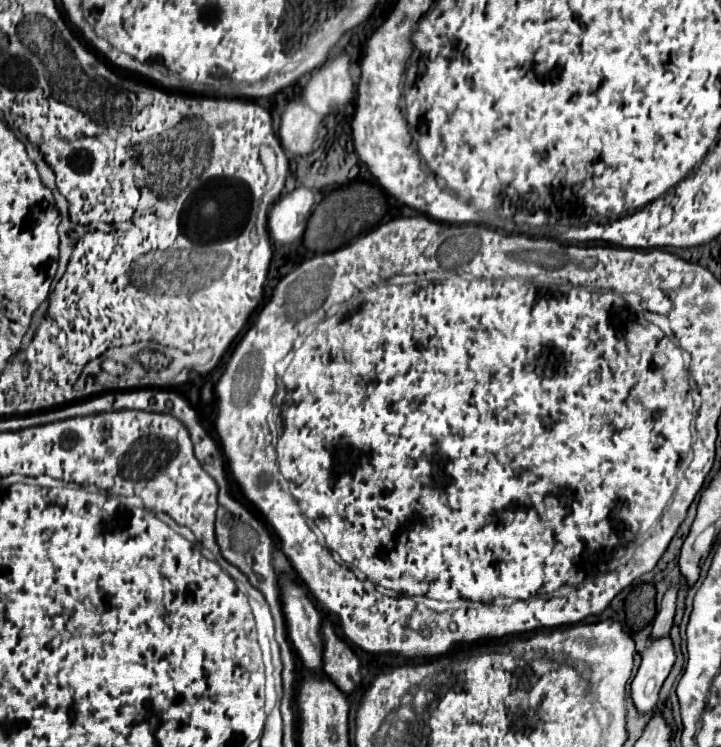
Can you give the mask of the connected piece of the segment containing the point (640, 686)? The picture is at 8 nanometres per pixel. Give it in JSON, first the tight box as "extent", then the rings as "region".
{"extent":[631,638,675,714],"region":[[[671,638],[655,640],[647,646],[641,658],[641,666],[637,676],[631,682],[631,700],[637,708],[637,712],[645,714],[655,708],[659,702],[659,690],[669,676],[671,668],[675,664],[675,650],[671,644]]]}

